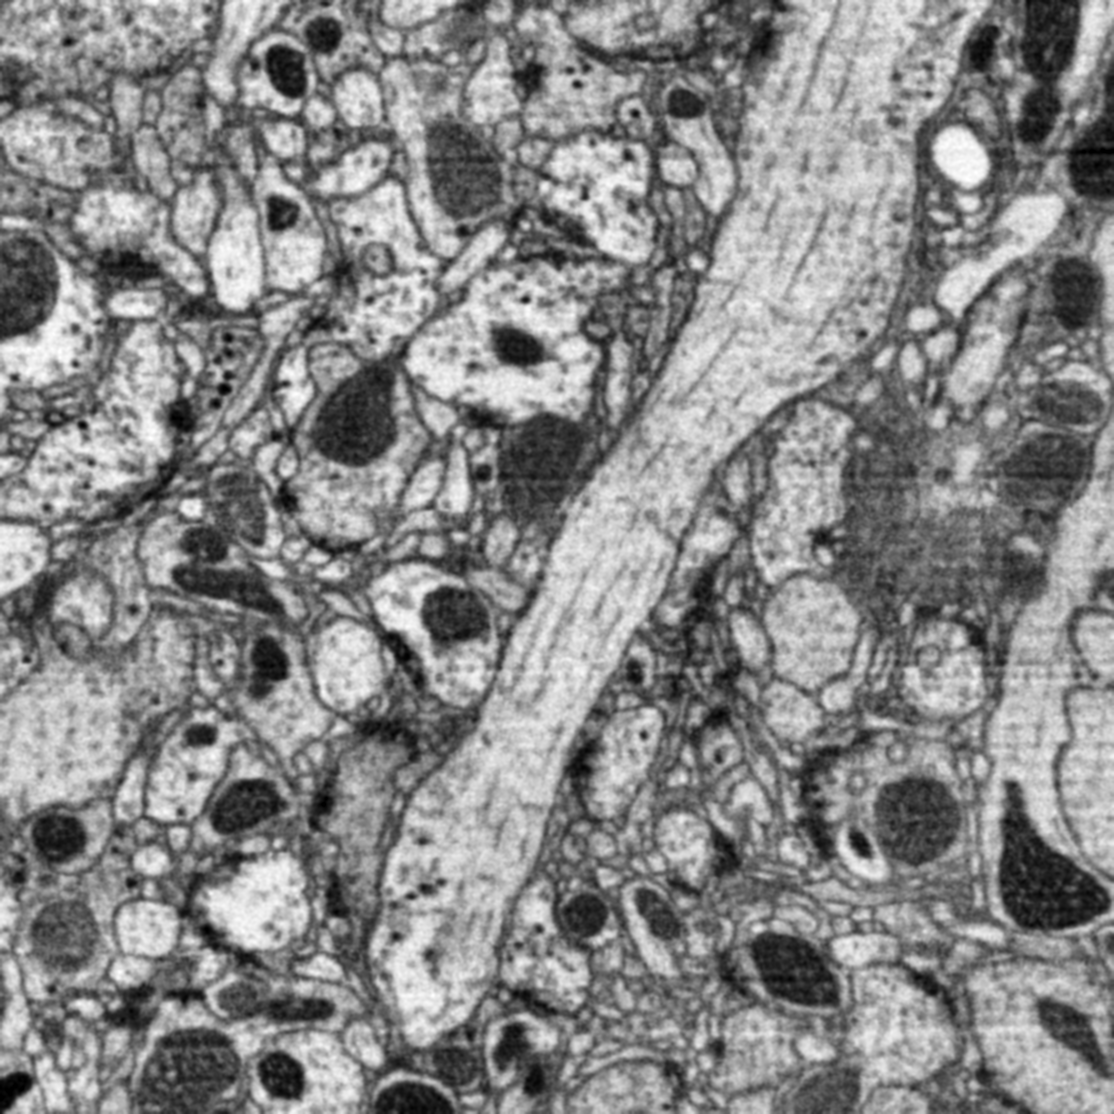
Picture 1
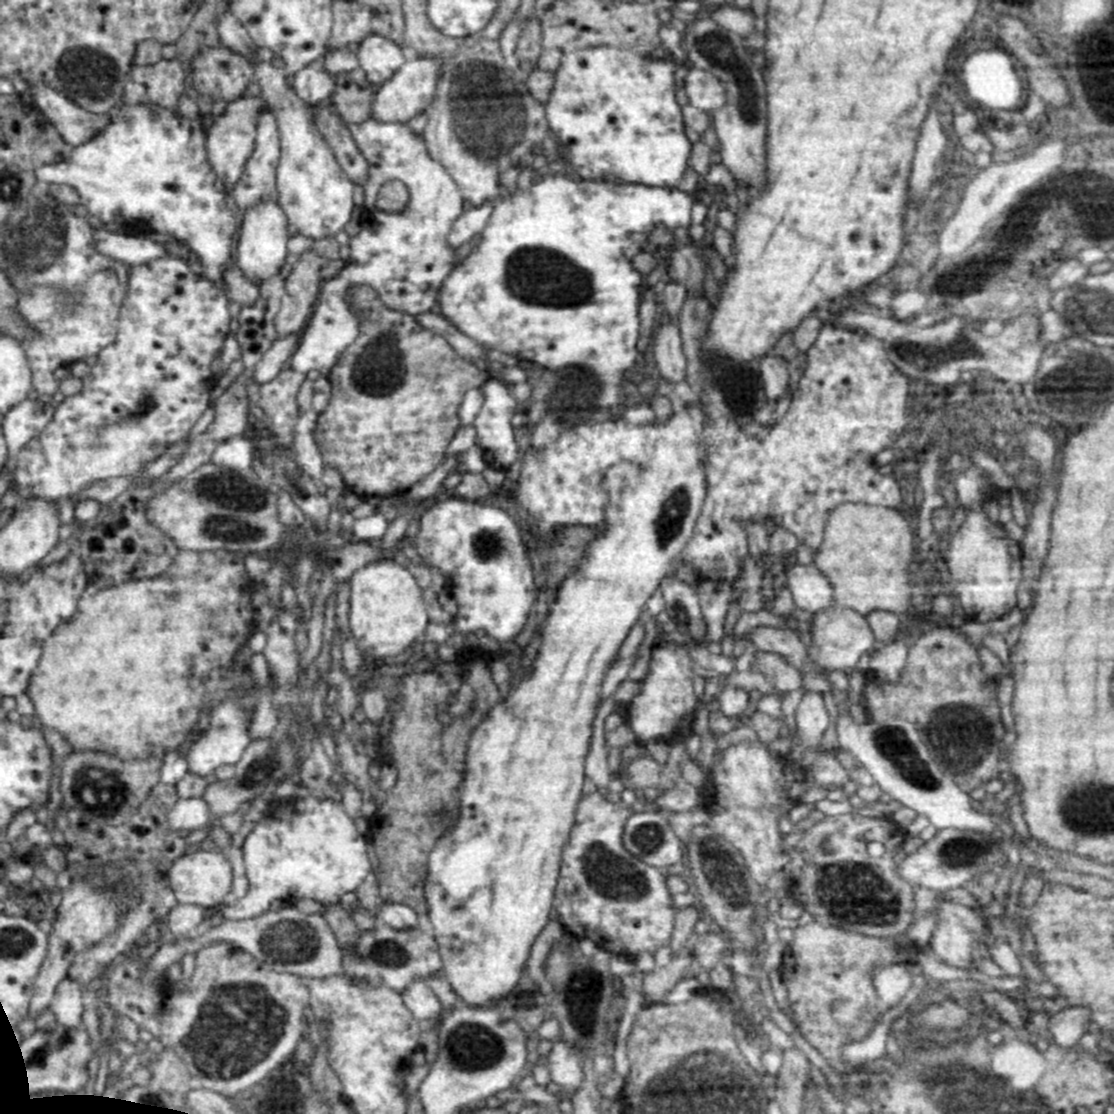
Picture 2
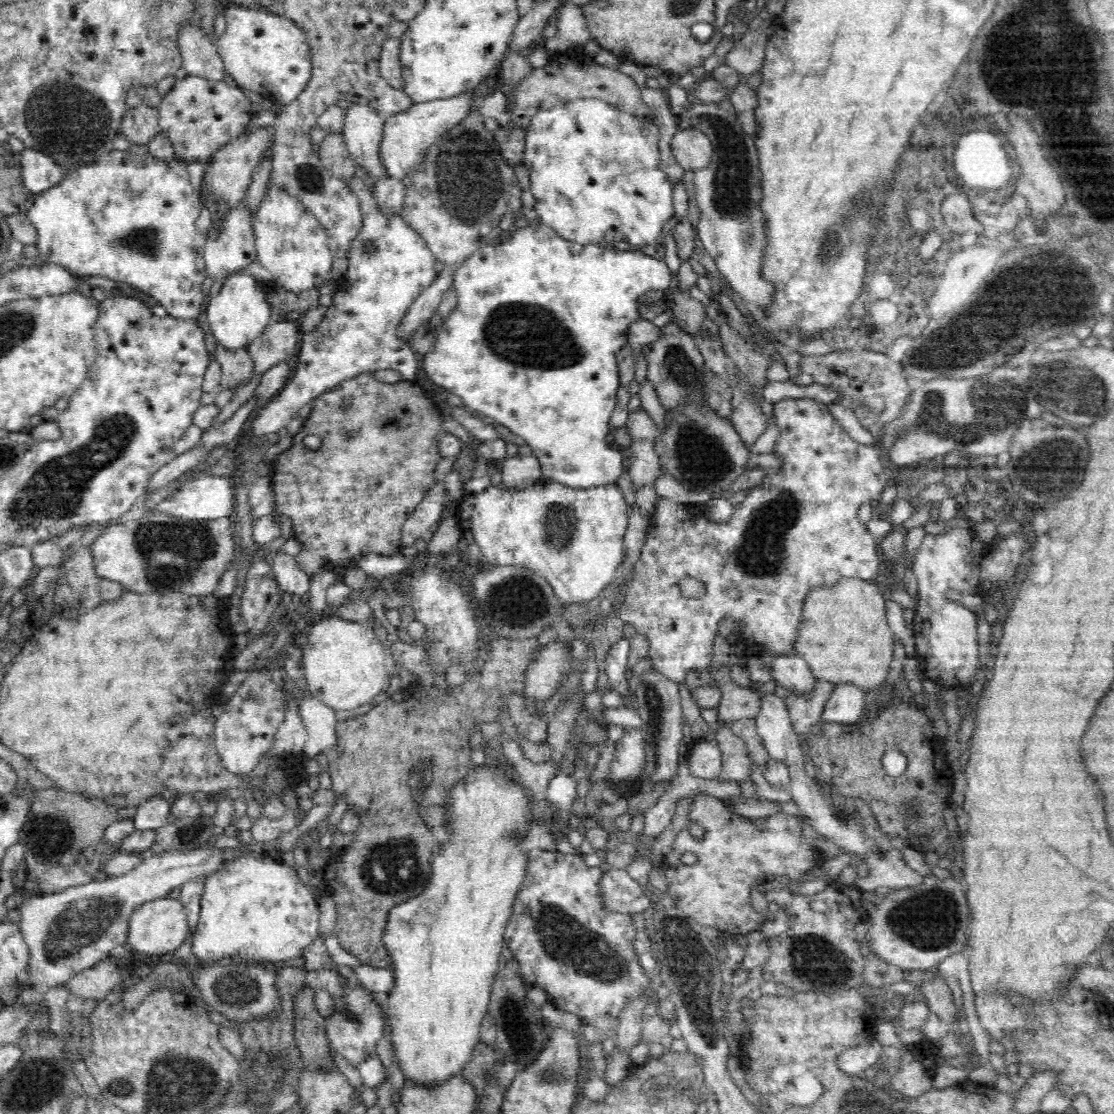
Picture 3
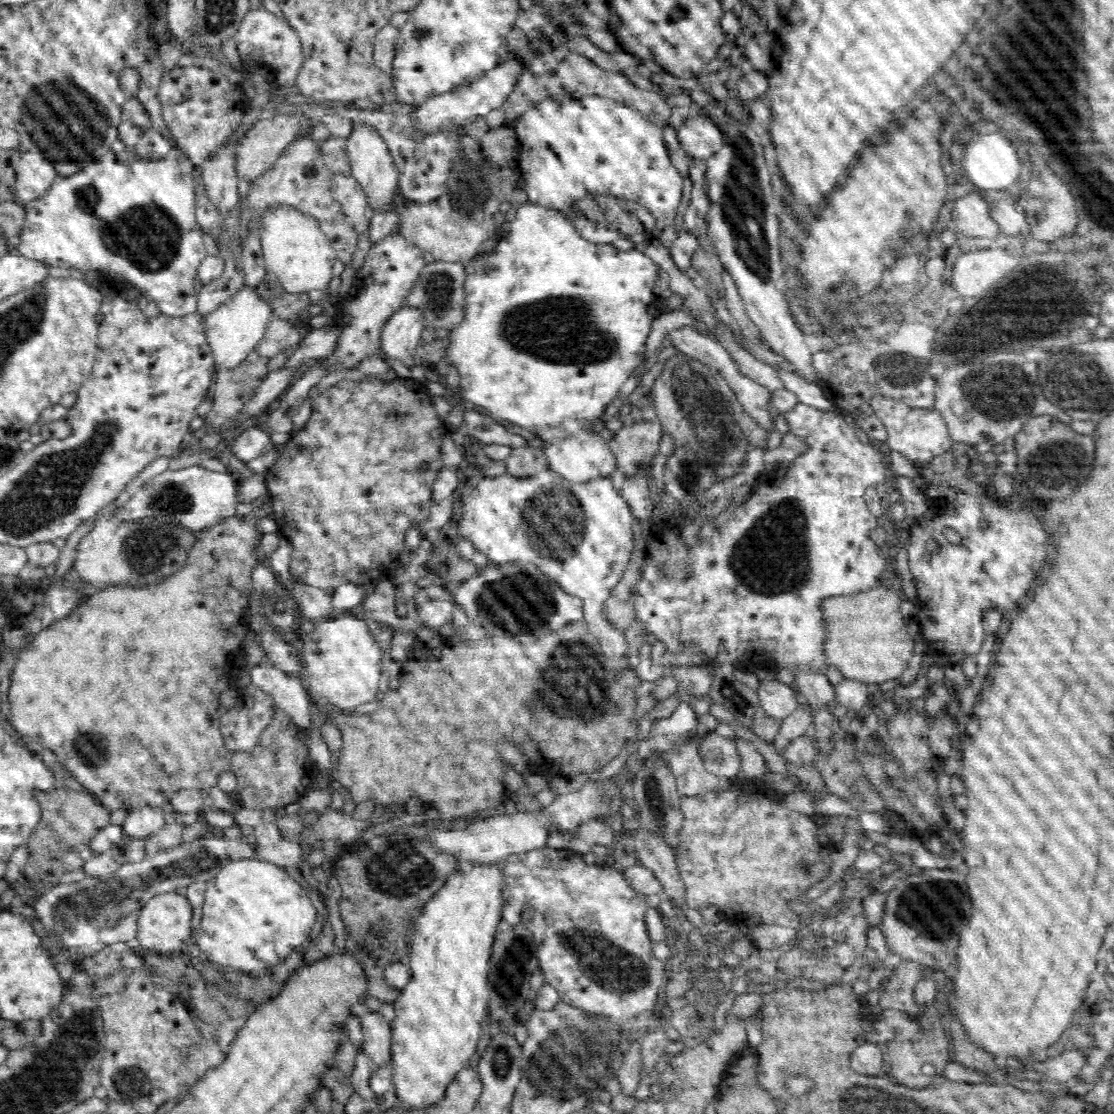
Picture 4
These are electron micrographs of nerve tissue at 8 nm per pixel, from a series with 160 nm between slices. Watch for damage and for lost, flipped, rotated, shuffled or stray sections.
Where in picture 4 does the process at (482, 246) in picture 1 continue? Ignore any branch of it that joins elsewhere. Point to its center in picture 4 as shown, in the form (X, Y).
(401, 334)

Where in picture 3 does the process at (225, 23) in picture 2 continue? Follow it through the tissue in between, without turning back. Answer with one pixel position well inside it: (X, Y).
(199, 53)

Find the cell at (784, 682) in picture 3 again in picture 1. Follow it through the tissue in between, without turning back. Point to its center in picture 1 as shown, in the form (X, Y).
(751, 640)

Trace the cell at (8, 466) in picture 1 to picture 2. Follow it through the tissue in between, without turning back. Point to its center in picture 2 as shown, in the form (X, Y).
(23, 423)

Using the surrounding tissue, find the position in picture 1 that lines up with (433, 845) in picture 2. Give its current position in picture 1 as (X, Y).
(385, 903)

